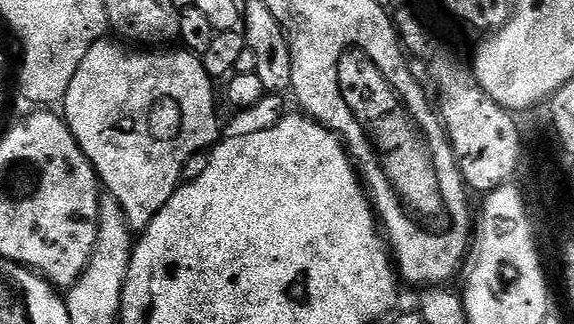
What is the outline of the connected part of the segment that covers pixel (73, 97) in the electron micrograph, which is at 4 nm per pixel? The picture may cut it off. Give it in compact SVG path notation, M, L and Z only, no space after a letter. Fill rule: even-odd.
M109 39L98 41L88 51L88 55L84 55L84 59L80 63L76 75L72 75L72 83L66 92L64 102L66 113L64 112L64 120L68 128L72 131L76 143L84 151L84 155L92 163L92 167L98 172L99 182L104 186L105 192L113 200L117 201L119 207L124 211L126 221L129 223L131 230L141 231L149 227L154 216L164 207L164 203L168 203L168 199L172 199L172 195L177 191L178 186L183 184L184 176L182 177L182 172L185 171L186 164L197 153L203 152L202 154L205 154L207 151L213 149L220 140L218 109L214 106L215 82L204 71L201 60L189 51L181 51L182 53L166 53L170 51L138 51L142 53L133 53L132 50L125 49L125 47L130 47L119 43L117 40L114 41L109 41Z

